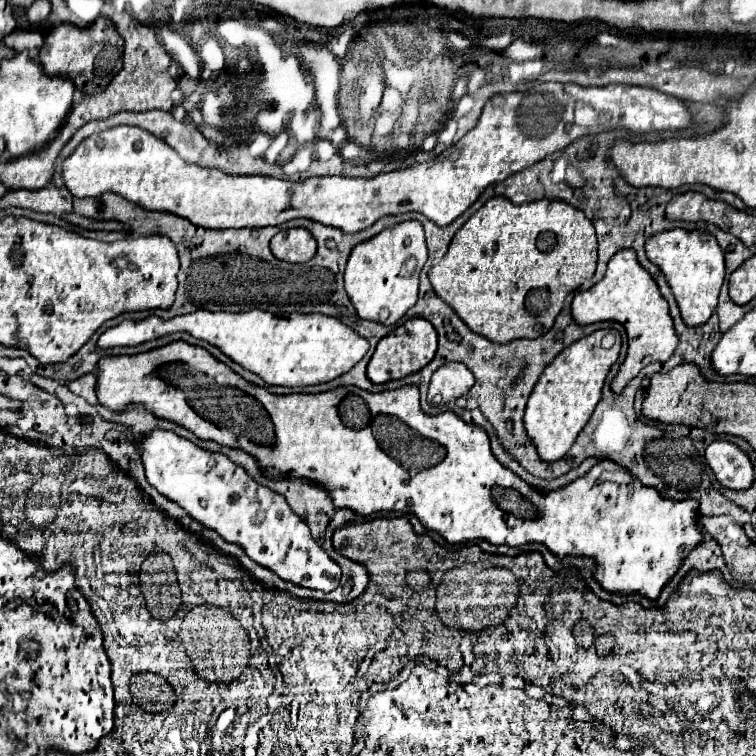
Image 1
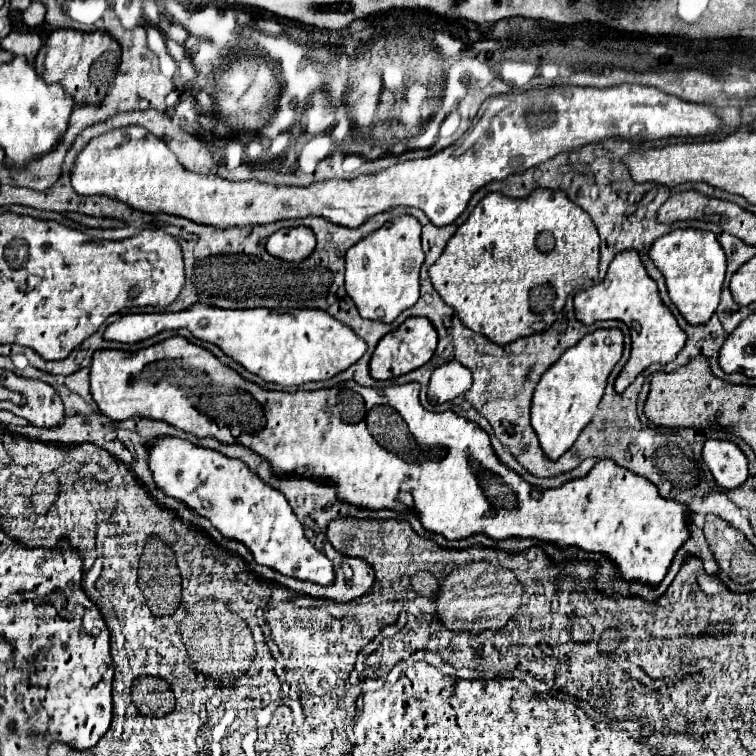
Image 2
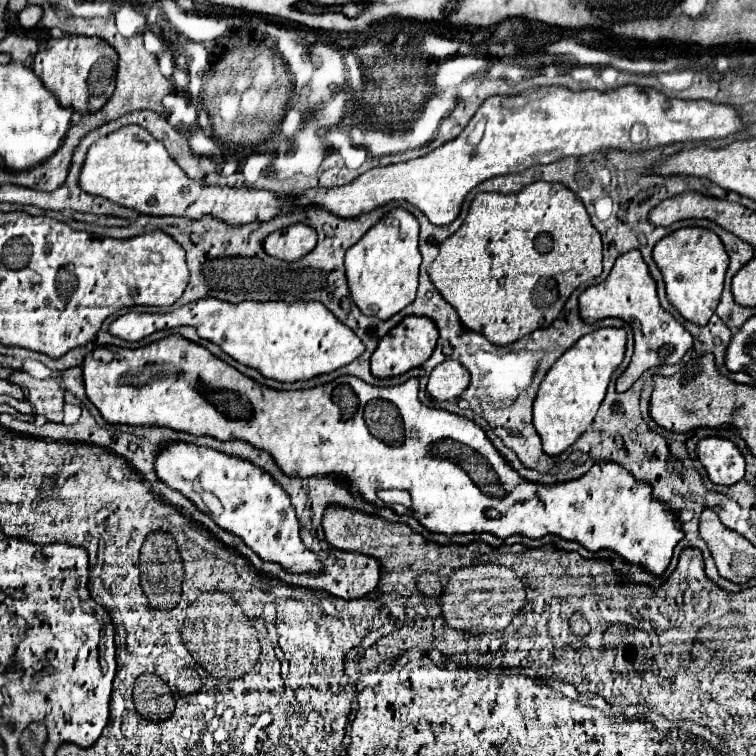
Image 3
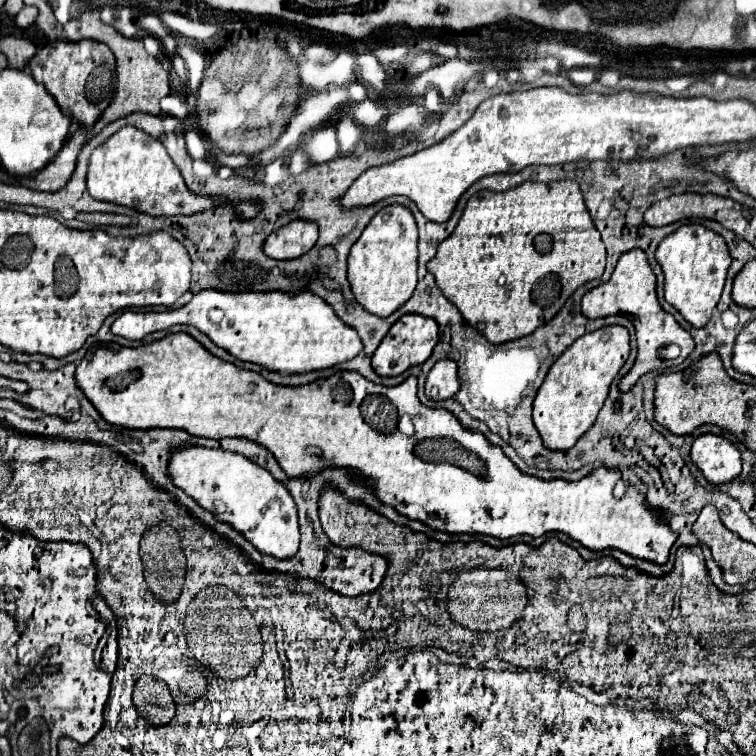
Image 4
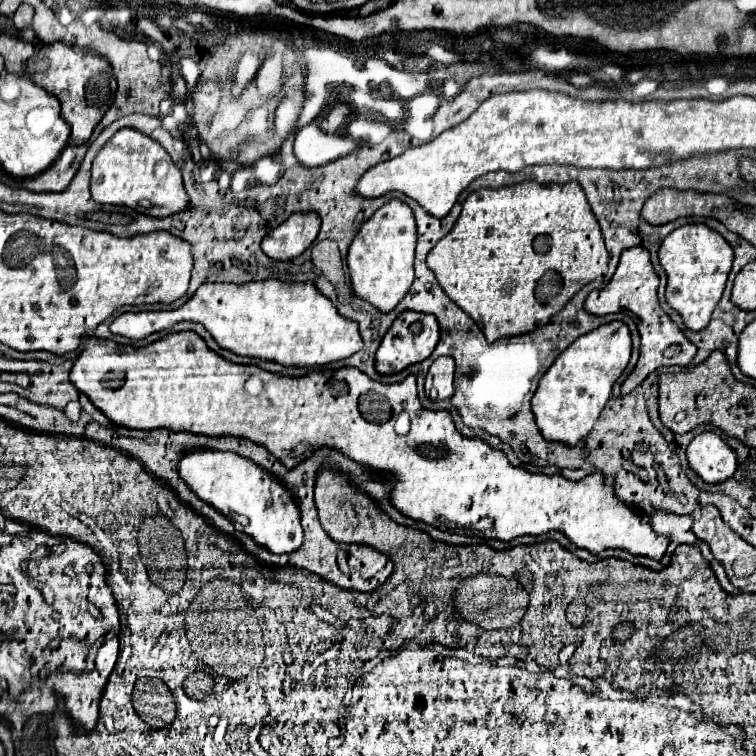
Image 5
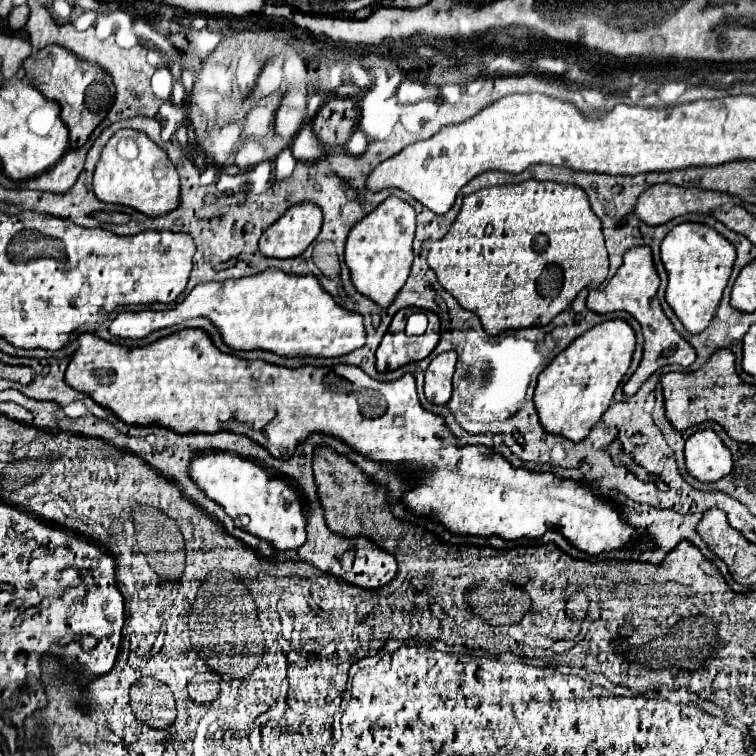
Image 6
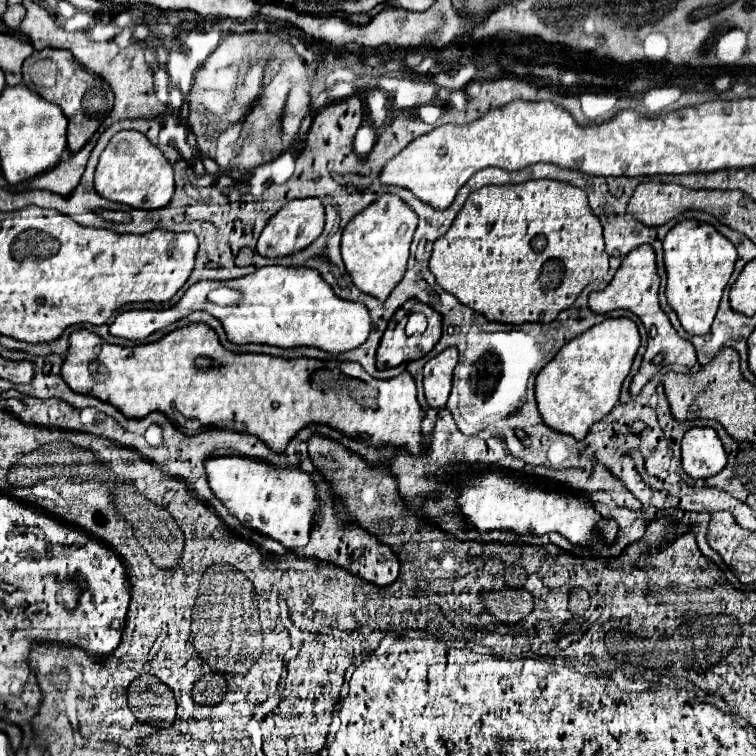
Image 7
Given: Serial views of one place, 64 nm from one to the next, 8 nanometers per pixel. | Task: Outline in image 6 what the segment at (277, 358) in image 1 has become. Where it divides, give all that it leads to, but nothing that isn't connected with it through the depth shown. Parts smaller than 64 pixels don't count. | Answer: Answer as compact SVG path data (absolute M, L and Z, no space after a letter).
M268 268L254 276L226 282L204 282L190 290L190 294L172 310L154 312L122 312L110 324L110 334L120 338L144 338L154 330L180 324L188 318L210 318L224 342L234 350L272 350L280 356L344 356L364 346L366 328L364 316L346 310L320 286L312 274L296 276L276 268Z

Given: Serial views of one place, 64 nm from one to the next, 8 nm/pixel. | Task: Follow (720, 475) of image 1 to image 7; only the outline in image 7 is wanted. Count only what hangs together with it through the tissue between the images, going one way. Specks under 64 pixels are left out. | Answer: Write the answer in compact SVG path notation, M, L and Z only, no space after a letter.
M690 428L682 438L682 468L692 478L718 474L726 464L726 452L714 428Z

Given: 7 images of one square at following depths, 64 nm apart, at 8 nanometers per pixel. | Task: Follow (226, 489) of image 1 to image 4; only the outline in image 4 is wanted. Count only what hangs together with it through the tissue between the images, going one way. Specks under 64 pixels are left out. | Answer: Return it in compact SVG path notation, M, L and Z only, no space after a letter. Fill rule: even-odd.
M200 446L182 448L172 452L170 476L178 488L192 496L202 508L214 512L216 520L232 524L232 528L244 534L260 552L276 558L290 558L298 552L298 510L290 492L270 472L246 456ZM218 502L224 504L224 512L218 512Z

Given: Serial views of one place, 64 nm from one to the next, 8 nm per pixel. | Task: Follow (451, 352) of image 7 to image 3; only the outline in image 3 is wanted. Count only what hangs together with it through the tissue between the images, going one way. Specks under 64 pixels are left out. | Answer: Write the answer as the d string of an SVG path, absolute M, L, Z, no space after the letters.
M444 360L438 364L428 380L428 394L436 400L452 400L458 398L470 382L470 374L464 366L460 366L454 360Z

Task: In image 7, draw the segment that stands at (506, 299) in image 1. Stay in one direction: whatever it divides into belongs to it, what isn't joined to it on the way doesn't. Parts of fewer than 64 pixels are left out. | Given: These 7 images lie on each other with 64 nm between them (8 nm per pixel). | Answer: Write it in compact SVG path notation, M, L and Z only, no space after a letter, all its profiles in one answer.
M528 180L522 184L504 184L504 186L484 186L476 192L472 192L462 206L462 212L454 218L450 230L434 242L432 258L430 258L430 272L434 274L440 288L454 294L462 304L470 306L472 310L484 314L488 320L496 322L510 322L510 324L522 324L522 322L552 322L562 310L570 308L570 304L578 298L578 294L592 282L602 282L602 278L608 272L608 254L604 252L604 240L602 240L602 224L592 214L588 206L586 192L558 180Z

